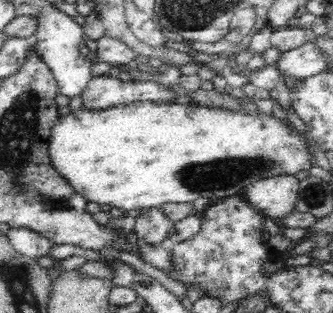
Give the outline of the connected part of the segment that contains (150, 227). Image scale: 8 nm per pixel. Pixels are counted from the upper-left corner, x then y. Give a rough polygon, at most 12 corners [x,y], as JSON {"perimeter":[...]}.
{"perimeter":[[142,208],[134,234],[140,242],[162,244],[174,224],[160,208]]}

